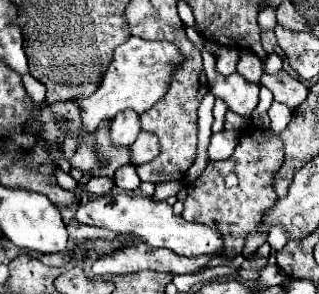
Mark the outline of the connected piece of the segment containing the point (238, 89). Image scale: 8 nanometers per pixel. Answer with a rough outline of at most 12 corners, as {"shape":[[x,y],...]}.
{"shape":[[202,50],[210,92],[244,118],[258,106],[260,86],[240,74],[216,74]]}

